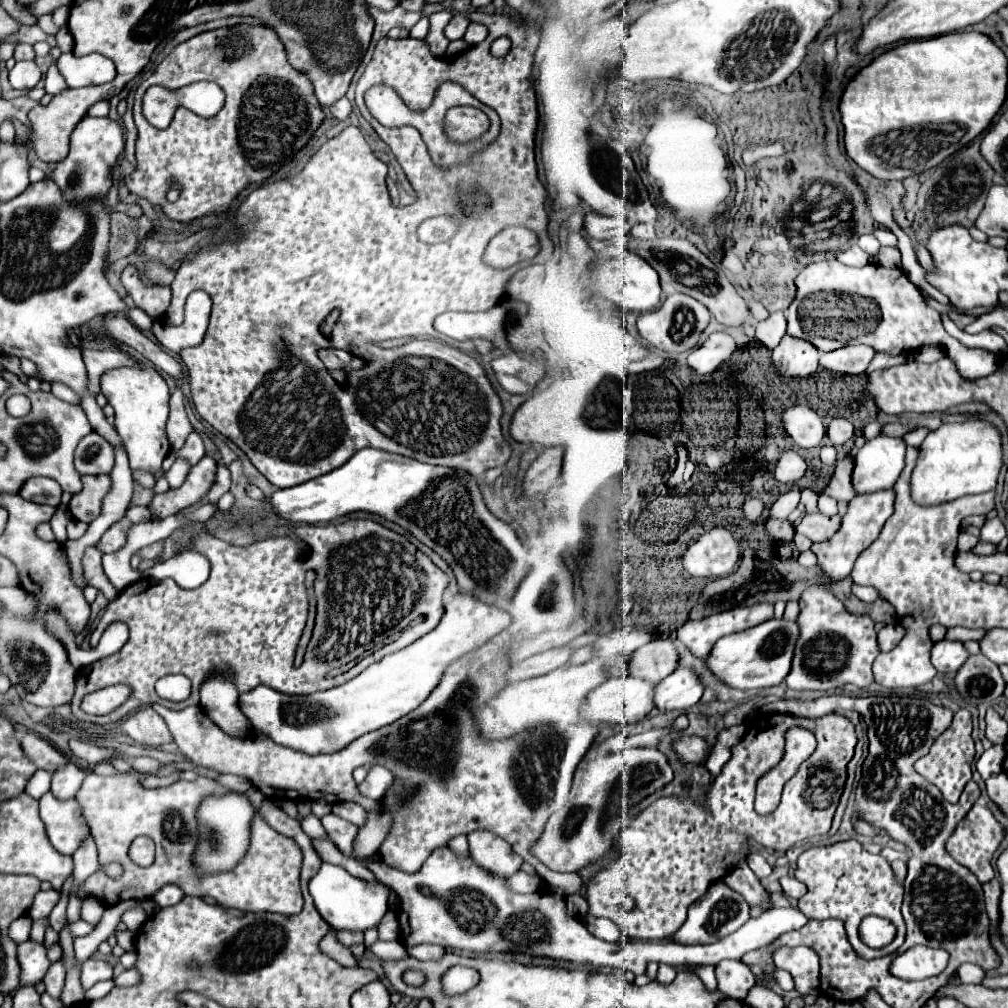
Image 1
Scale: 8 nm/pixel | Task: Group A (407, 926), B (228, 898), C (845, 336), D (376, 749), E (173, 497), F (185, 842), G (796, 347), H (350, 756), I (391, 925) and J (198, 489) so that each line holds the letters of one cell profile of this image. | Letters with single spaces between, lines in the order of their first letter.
A
B F
C
D H
E J
G
I

